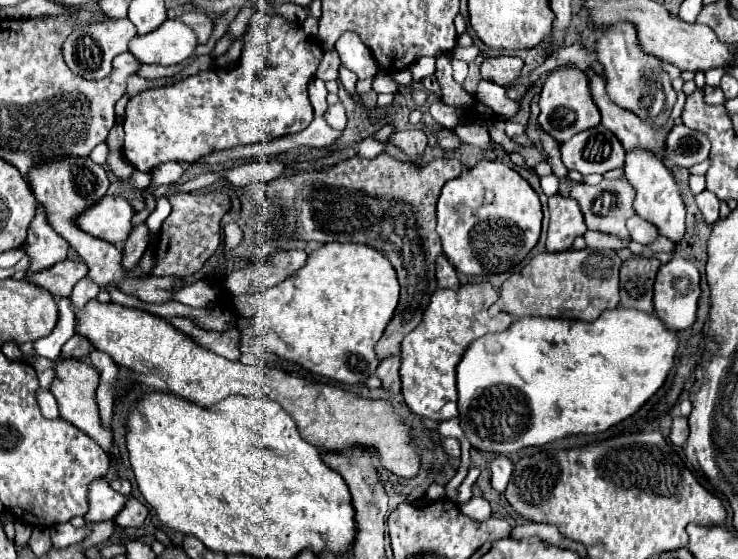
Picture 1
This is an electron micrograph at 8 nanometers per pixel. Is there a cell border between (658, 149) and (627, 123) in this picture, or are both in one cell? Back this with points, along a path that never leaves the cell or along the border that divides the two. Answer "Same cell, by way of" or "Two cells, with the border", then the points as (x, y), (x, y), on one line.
Same cell, by way of (647, 138)

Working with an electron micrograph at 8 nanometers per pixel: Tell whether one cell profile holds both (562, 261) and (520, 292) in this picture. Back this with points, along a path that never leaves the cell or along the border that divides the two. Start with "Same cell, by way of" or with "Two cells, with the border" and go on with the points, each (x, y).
Same cell, by way of (534, 292)

